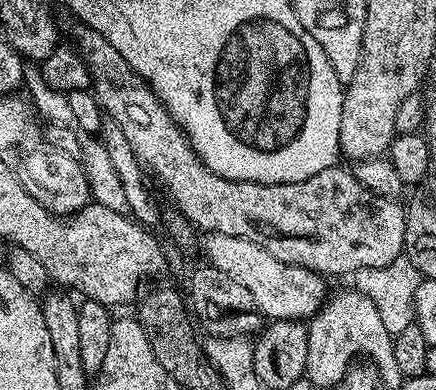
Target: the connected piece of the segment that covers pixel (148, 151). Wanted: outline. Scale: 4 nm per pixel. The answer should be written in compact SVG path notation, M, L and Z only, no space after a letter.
M74 22L72 46L83 57L89 70L91 90L101 104L102 112L115 121L123 129L131 149L135 149L135 157L141 162L150 176L153 175L169 190L171 198L177 202L176 210L184 215L194 228L205 233L227 233L235 237L247 237L247 241L255 241L255 245L263 245L271 257L279 257L279 261L287 261L291 265L307 267L322 277L329 275L352 276L359 269L375 269L383 265L391 265L391 261L402 258L405 249L405 207L397 204L396 198L387 195L376 195L367 190L352 173L344 171L341 165L331 169L323 169L323 173L315 173L315 177L307 177L307 181L294 183L248 183L224 179L203 165L203 161L193 152L181 126L167 113L161 98L147 86L123 61L123 56L103 33L95 33L95 29L86 27L84 23Z

